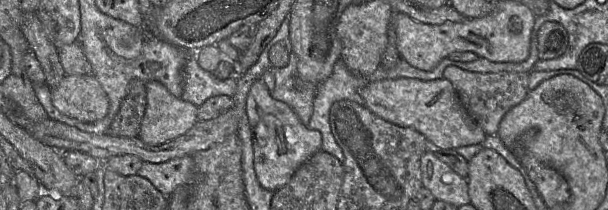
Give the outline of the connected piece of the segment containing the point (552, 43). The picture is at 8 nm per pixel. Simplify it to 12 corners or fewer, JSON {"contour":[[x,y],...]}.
{"contour":[[558,22],[537,32],[539,60],[560,57],[568,34]]}

